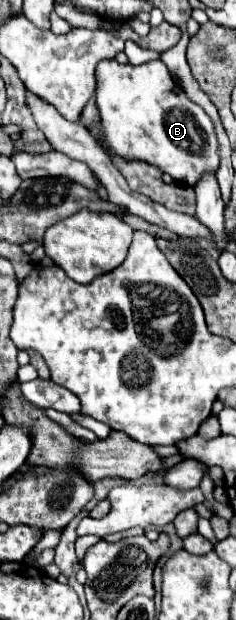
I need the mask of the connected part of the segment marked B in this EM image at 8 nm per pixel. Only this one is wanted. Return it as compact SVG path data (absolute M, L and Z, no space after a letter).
M101 60L97 64L97 92L95 92L97 108L103 118L105 144L115 154L129 160L143 160L159 166L165 174L171 174L173 180L193 186L197 178L205 170L217 170L217 140L213 132L213 124L201 106L193 104L183 88L173 80L167 66L161 60L151 60L139 66L119 64L117 60Z

